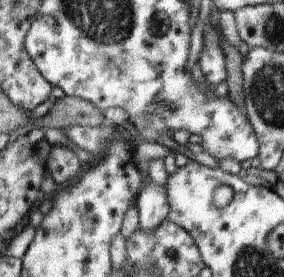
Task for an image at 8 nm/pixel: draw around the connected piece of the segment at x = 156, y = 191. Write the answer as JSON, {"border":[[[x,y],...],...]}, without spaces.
{"border":[[[152,181],[138,194],[138,228],[153,233],[165,219],[168,218],[170,206],[166,197],[166,187],[154,184]]]}

